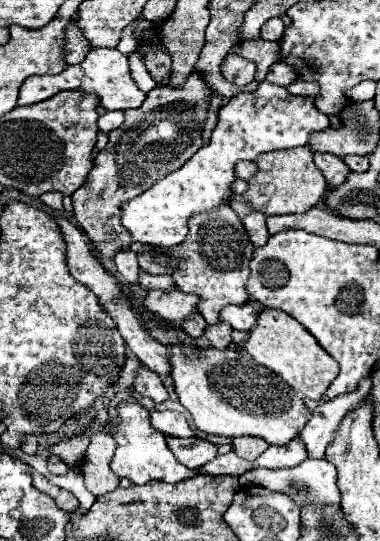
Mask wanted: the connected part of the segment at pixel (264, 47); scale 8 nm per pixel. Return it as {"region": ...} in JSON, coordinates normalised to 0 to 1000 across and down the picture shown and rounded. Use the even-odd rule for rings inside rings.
{"region":[[[674,68],[663,76],[637,76],[632,102],[642,109],[658,109],[674,116],[674,150],[695,150],[700,135],[716,116],[737,113],[737,79],[732,76],[700,76],[689,68]]]}

